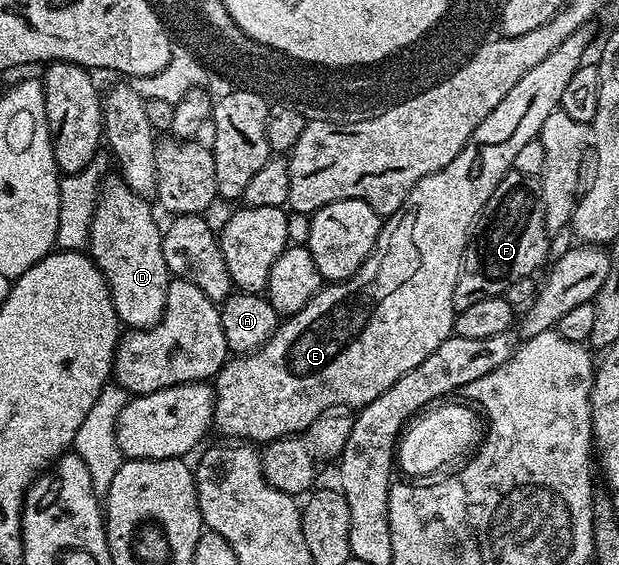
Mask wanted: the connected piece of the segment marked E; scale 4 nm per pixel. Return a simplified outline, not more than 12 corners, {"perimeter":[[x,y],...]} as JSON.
{"perimeter":[[573,31],[453,163],[213,378],[247,443],[358,411],[452,336],[480,213],[585,64]]}

